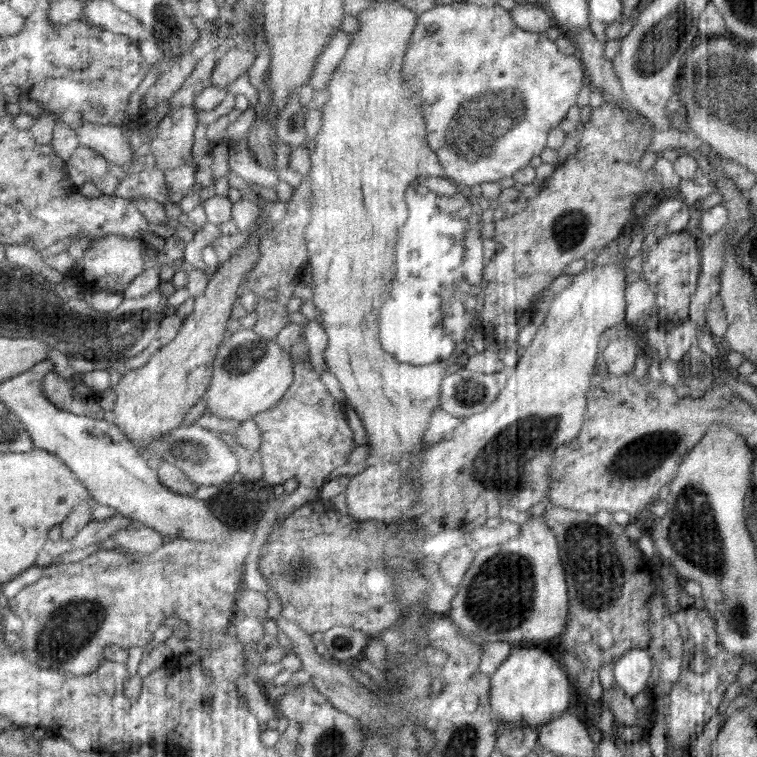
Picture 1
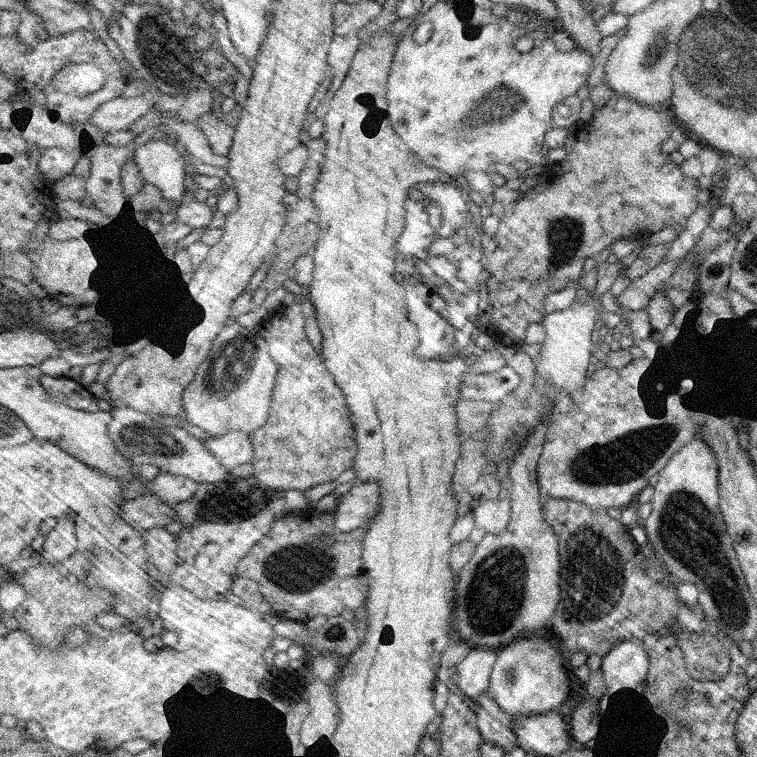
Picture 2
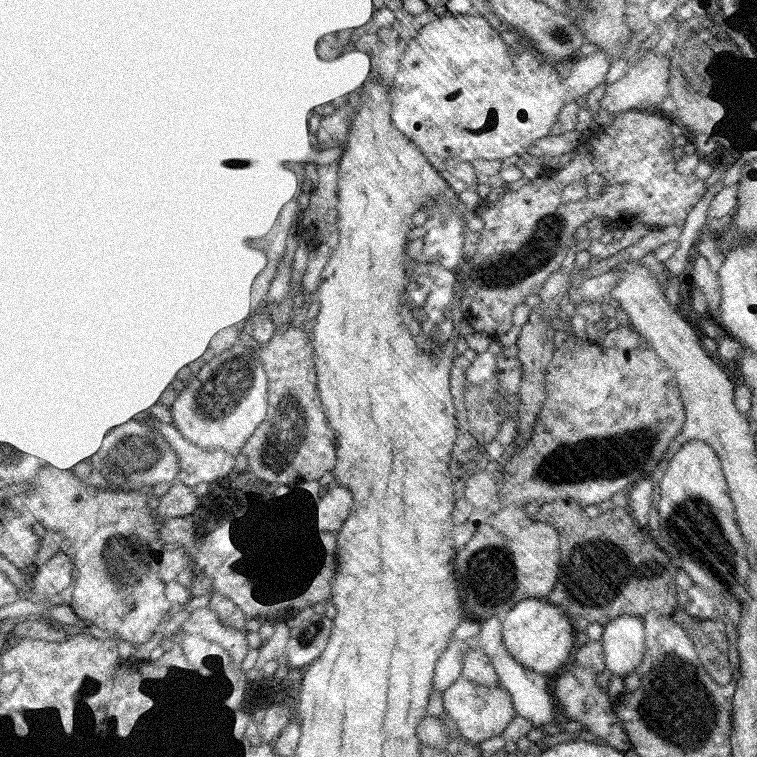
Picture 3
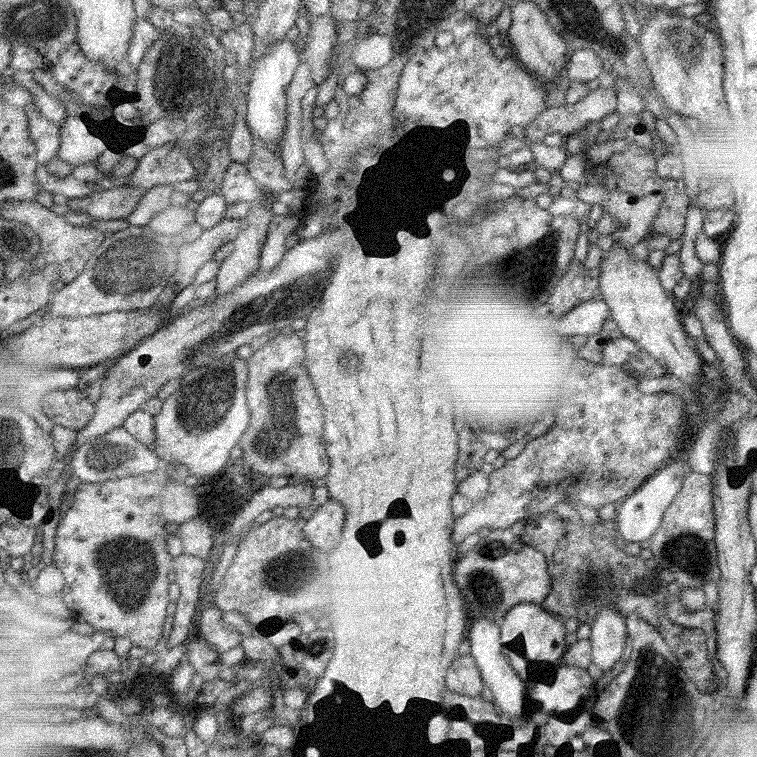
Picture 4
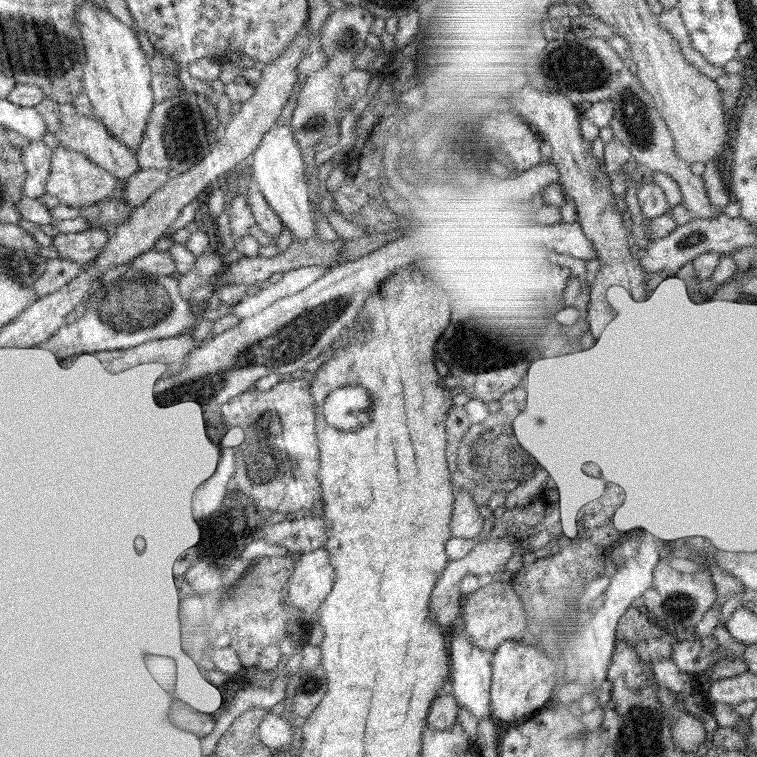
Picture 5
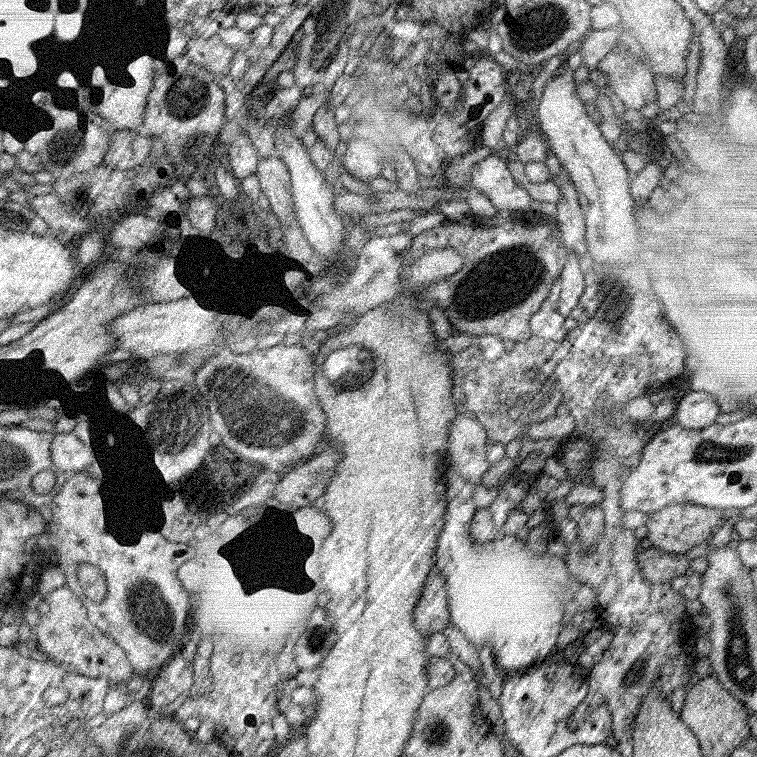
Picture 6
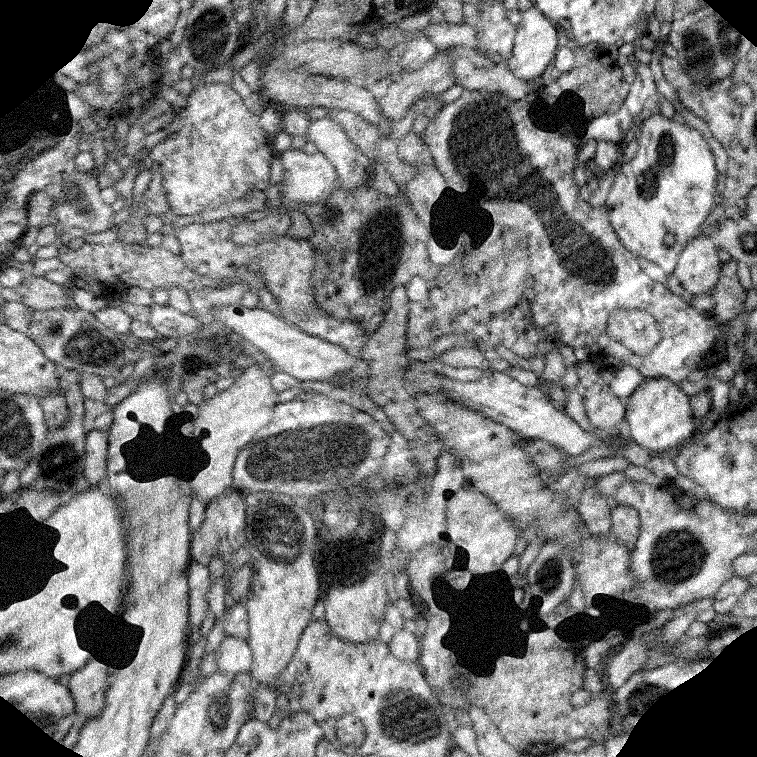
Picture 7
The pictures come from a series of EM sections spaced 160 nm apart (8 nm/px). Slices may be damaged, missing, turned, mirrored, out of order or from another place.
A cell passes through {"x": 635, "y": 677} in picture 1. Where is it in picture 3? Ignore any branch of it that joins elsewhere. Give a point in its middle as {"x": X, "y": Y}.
{"x": 623, "y": 643}

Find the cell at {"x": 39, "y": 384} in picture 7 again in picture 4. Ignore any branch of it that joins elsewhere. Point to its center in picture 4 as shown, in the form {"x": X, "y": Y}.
{"x": 106, "y": 18}

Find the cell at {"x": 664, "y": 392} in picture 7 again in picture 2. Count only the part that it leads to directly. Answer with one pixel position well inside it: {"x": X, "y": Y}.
{"x": 528, "y": 678}

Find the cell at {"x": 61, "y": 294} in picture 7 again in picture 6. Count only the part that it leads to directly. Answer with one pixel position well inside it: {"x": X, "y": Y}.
{"x": 210, "y": 54}

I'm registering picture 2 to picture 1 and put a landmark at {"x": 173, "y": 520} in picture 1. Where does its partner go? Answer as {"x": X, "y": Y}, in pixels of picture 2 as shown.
{"x": 173, "y": 515}

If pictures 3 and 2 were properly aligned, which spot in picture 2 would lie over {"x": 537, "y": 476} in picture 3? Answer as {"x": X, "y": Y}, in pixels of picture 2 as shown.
{"x": 544, "y": 478}

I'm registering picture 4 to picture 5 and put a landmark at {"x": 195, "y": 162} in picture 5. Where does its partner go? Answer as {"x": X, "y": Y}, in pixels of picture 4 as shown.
{"x": 188, "y": 123}

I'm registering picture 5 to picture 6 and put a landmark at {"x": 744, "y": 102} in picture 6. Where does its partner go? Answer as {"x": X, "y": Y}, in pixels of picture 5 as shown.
{"x": 756, "y": 164}

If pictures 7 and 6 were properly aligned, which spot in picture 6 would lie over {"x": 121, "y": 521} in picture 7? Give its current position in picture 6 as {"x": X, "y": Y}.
{"x": 83, "y": 291}

